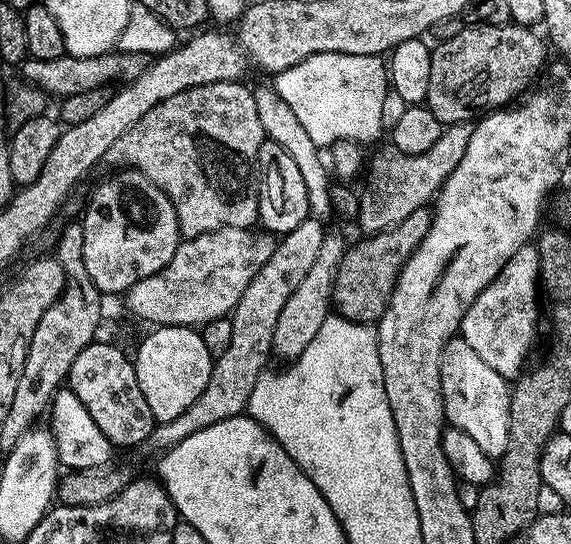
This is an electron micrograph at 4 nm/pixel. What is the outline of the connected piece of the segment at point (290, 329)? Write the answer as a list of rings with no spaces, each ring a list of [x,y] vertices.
[[[325,233],[322,249],[318,251],[318,260],[314,260],[310,272],[306,272],[306,277],[298,283],[298,288],[290,292],[290,300],[286,300],[286,305],[278,315],[278,324],[274,328],[272,340],[272,352],[277,359],[279,357],[284,358],[283,360],[297,358],[302,352],[306,352],[306,344],[310,344],[310,340],[318,336],[318,328],[322,328],[322,324],[330,316],[334,306],[332,289],[345,249],[346,241],[344,242],[342,235]]]

